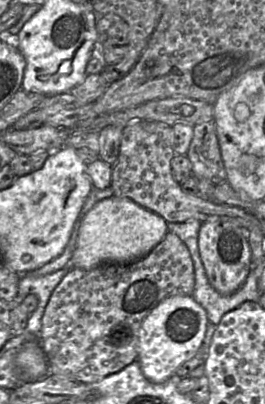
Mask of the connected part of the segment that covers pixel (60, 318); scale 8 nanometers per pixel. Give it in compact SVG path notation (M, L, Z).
M167 232L149 254L134 262L103 264L90 270L71 267L53 290L42 317L39 340L50 374L92 383L119 372L137 360L138 333L146 315L167 297L192 296L194 285L194 266L190 252L182 240L171 232Z

